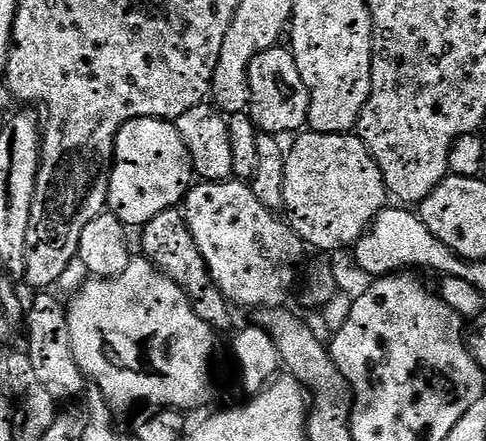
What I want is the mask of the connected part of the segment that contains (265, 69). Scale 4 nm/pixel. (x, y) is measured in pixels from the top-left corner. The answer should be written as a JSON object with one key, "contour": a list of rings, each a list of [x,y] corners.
{"contour":[[[276,45],[253,57],[249,65],[249,93],[249,114],[260,132],[283,137],[286,131],[299,133],[308,126],[309,89],[305,89],[305,81],[297,73],[297,61],[286,46]]]}

